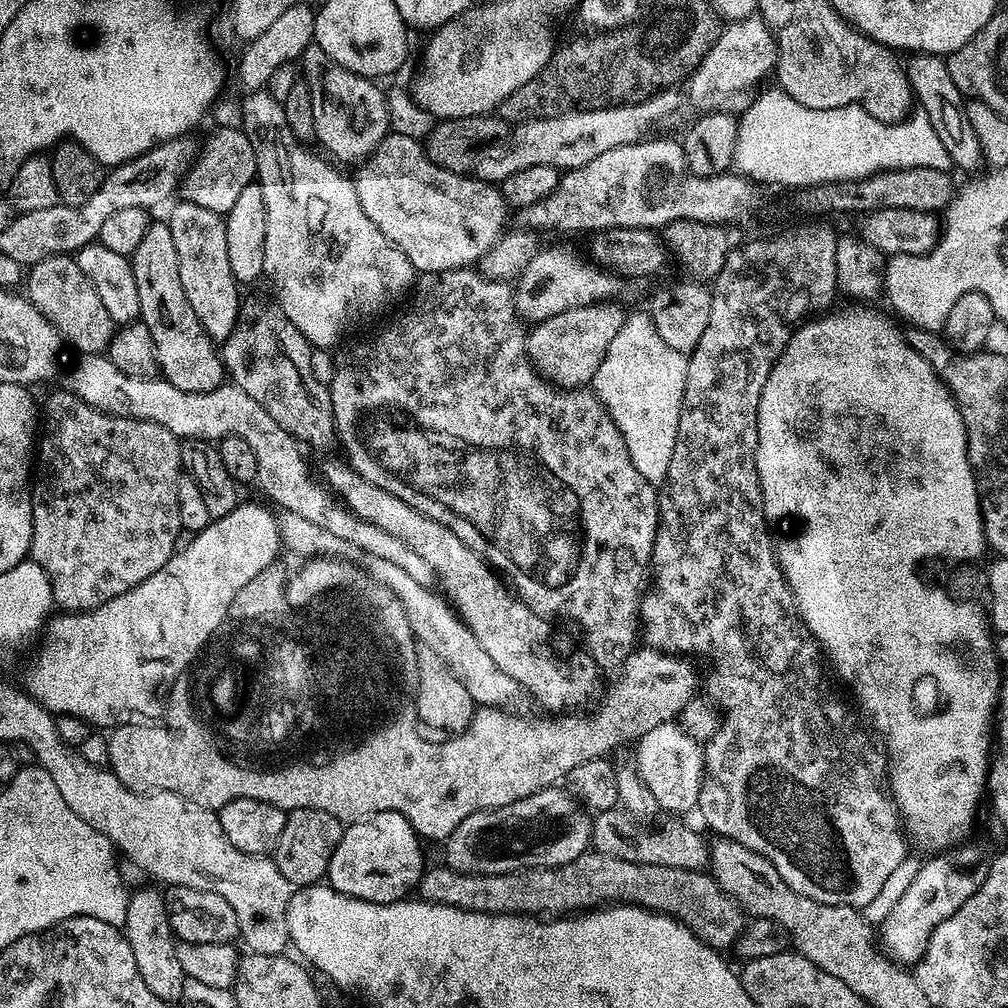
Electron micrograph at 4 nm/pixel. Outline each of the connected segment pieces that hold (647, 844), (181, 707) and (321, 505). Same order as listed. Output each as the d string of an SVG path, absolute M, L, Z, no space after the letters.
M619 807L611 808L605 812L597 812L592 816L592 843L591 847L602 854L610 854L610 858L622 858L626 862L635 864L649 864L650 866L674 866L678 870L694 870L703 872L710 864L710 844L703 840L688 824L683 824L683 819L668 818L661 828L647 832L643 823L637 822Z
M640 646L624 659L624 667L619 669L617 675L620 677L618 677L609 688L607 685L606 691L599 697L598 703L595 705L595 708L597 707L596 713L594 713L592 717L580 716L584 714L560 714L555 718L546 718L550 720L523 720L520 716L511 716L511 711L503 708L486 708L480 706L477 707L476 713L473 714L470 726L466 731L453 735L451 738L448 738L452 740L444 740L441 744L436 740L423 740L424 736L421 735L420 732L414 734L412 731L406 730L405 727L397 726L387 732L383 732L383 735L376 736L370 744L364 745L364 748L362 748L360 752L355 752L351 754L351 756L344 757L343 760L340 760L337 765L332 765L332 767L319 770L294 767L289 771L281 771L269 776L242 773L240 772L240 769L236 769L230 764L224 763L224 760L222 760L220 756L217 756L216 752L214 752L212 748L209 748L208 744L205 744L204 737L200 736L200 730L196 728L195 724L192 724L192 720L188 716L185 683L182 679L178 679L174 682L172 693L168 696L167 708L170 710L170 716L180 716L180 720L178 720L178 718L172 718L170 722L172 722L172 728L174 728L174 726L178 728L178 730L172 730L172 732L176 732L176 738L182 738L184 744L176 744L176 742L172 744L172 740L170 740L170 744L168 744L168 742L150 742L148 730L142 730L142 722L121 724L119 728L111 729L110 735L107 737L107 767L130 790L134 790L135 792L173 792L182 798L186 798L190 802L194 802L198 806L213 810L218 810L222 806L226 806L226 802L234 802L234 798L258 798L258 802L270 802L270 806L278 806L283 812L287 813L293 812L294 810L302 810L303 808L309 808L310 810L326 810L326 814L334 814L334 818L338 818L345 826L355 824L356 821L364 820L367 816L373 816L379 812L397 812L408 819L410 826L414 826L416 833L418 833L425 841L437 840L437 842L443 842L447 840L448 835L450 835L458 826L458 822L462 822L462 818L466 818L475 812L481 812L483 808L501 808L502 806L510 806L510 802L518 802L530 794L541 792L543 788L551 788L559 785L561 781L567 777L568 772L574 770L574 766L578 766L587 760L599 760L607 757L609 754L612 754L608 752L614 751L623 740L629 740L629 742L638 741L642 738L642 734L650 734L650 730L654 730L654 726L673 723L673 721L679 717L680 711L686 706L686 702L697 699L698 689L702 684L701 677L699 675L696 677L696 668L692 664L695 663L693 663L691 659L682 656L673 656L671 652L659 652L656 648Z
M104 354L81 355L79 359L69 370L63 387L82 398L82 402L111 416L158 422L158 426L166 426L166 430L170 430L170 434L180 440L218 442L227 436L246 438L250 450L254 450L258 458L257 481L261 485L264 483L264 492L273 500L271 503L277 509L299 514L302 518L315 522L317 526L322 526L322 530L329 531L336 538L342 538L353 549L361 548L361 553L367 556L386 558L394 562L394 566L406 570L406 574L410 574L414 582L429 586L437 583L436 572L422 554L410 550L410 546L406 546L402 538L394 538L394 534L386 534L386 530L381 530L379 526L357 518L317 479L314 472L312 477L312 472L300 453L300 441L282 430L282 426L278 426L278 422L270 418L264 405L254 402L254 398L250 398L246 390L225 382L209 392L187 392L178 390L178 386L170 386L170 382L163 378L134 378L130 374L122 374L122 370L118 370L118 366L114 366L114 362Z

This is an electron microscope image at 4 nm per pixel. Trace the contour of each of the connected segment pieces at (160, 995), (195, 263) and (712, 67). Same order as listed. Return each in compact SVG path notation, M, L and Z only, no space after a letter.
M137 887L129 895L126 922L122 931L126 942L130 942L130 951L134 954L138 974L142 974L142 982L146 982L150 994L154 994L160 1000L176 1002L184 995L186 979L176 953L178 941L173 936L172 927L168 921L168 911L164 901L165 893L159 887L156 887L157 889L146 887Z
M185 200L173 203L171 208L172 213L166 217L166 223L178 253L182 290L186 290L190 307L194 309L194 314L198 314L198 322L202 322L206 334L213 341L223 342L238 323L242 303L242 296L236 293L238 285L226 254L224 216L214 210L206 210L206 206L194 206L194 202Z
M759 15L747 16L745 20L733 20L716 37L702 62L693 70L686 81L688 104L692 108L703 109L711 96L728 96L743 88L752 88L764 75L776 66L776 41L772 39L772 29Z

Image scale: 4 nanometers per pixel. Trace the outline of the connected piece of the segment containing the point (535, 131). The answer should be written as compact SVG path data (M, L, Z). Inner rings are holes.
M665 90L643 104L623 104L617 108L603 108L589 112L571 112L554 118L528 120L519 125L511 133L508 149L501 156L485 155L476 165L474 172L479 179L489 182L505 180L518 170L526 170L526 166L554 166L561 170L586 166L586 162L594 162L598 154L606 154L606 150L614 150L614 146L640 143L641 133L636 133L636 112L644 120L651 116L660 116L668 112L676 104L677 93Z

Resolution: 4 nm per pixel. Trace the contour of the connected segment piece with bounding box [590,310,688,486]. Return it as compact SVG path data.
M640 310L625 319L590 385L610 418L614 418L626 442L626 450L634 466L638 466L638 474L657 486L664 483L666 470L670 470L670 462L674 458L687 369L688 356L666 346L647 311Z

